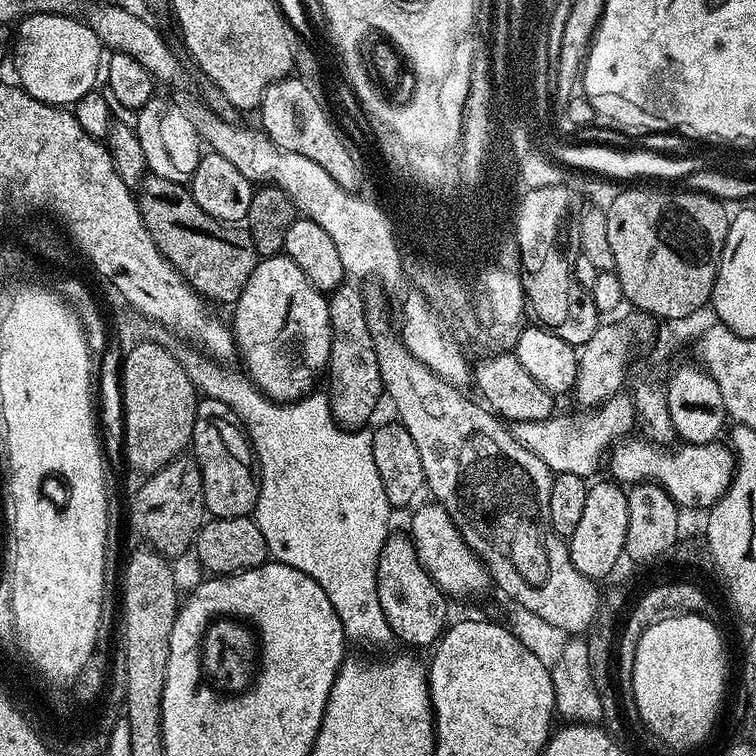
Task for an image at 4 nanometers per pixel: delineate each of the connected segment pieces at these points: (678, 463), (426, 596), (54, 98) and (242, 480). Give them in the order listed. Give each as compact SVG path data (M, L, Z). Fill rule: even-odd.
M629 439L613 449L606 468L609 468L611 479L621 486L641 483L647 478L655 478L664 485L677 505L704 504L711 506L726 494L736 474L736 453L727 443L684 444L673 456L663 456L659 447L643 439Z
M393 531L384 539L380 553L378 554L378 574L376 585L378 586L378 602L382 602L384 617L388 620L388 627L393 633L405 636L416 644L435 645L439 641L446 628L449 601L446 599L446 592L441 585L436 583L435 578L424 568L420 561L420 555L416 549L411 535Z
M36 12L23 17L17 28L19 40L13 45L12 59L24 92L44 104L63 107L75 105L78 98L97 87L104 48L85 21L71 15Z
M211 398L201 399L197 403L190 452L200 467L204 507L209 517L217 520L238 518L249 515L255 509L260 485L254 467L254 453L248 443L248 433L228 404Z

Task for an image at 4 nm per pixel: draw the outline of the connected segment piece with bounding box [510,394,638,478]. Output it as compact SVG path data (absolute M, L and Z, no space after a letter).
M609 395L601 408L592 408L589 412L572 412L569 416L553 414L538 422L511 421L512 436L522 442L522 446L538 454L538 458L542 458L554 474L562 472L585 478L595 477L595 472L602 468L613 445L623 441L629 435L627 432L631 430L632 423L636 424L638 420L633 397L622 395Z

